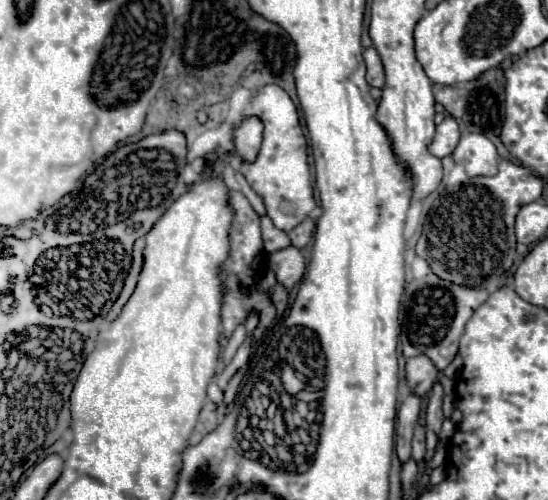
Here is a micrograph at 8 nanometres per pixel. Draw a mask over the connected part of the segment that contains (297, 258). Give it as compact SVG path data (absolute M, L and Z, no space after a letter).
M294 245L270 253L268 255L268 267L276 273L276 279L282 285L286 285L288 289L294 287L302 279L304 269L306 269L304 259L302 259L302 253Z

